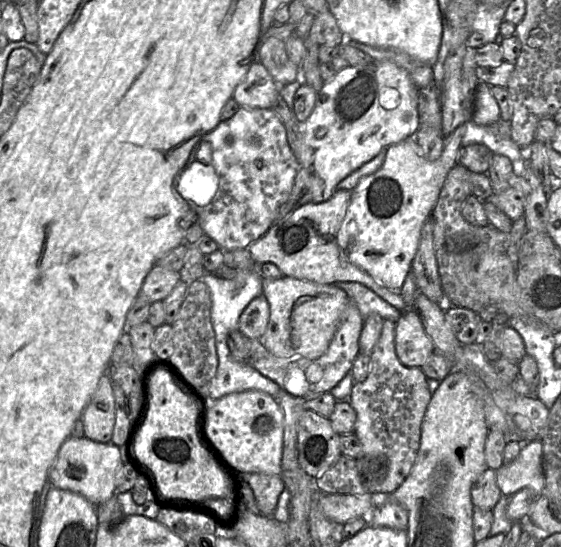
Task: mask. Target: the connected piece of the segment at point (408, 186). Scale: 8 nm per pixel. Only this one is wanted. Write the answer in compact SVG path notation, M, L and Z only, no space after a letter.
M465 123L460 124L444 138L441 156L435 161L426 159L422 148L416 143L416 132L409 138L387 148L384 162L375 173L362 178L352 190L350 202L337 234L340 250L349 262L361 268L393 291L401 291L412 262L417 254L421 230L431 216L449 170L458 163L458 151L465 133Z

